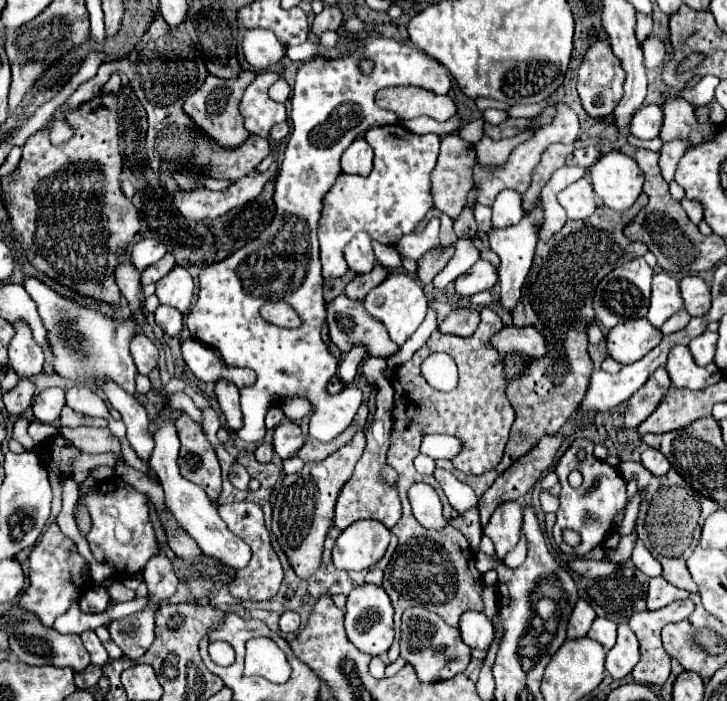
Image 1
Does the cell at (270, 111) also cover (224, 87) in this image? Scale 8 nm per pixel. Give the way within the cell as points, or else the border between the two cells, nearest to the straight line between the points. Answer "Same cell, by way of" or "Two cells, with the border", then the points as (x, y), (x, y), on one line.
Two cells, with the border (252, 135), (245, 128), (244, 118), (241, 116), (239, 106), (242, 95), (255, 81), (257, 72)

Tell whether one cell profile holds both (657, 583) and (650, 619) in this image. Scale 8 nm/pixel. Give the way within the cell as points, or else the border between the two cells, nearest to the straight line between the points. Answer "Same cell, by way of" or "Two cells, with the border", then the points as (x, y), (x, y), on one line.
Two cells, with the border (646, 609), (660, 610), (661, 608), (664, 608), (666, 605), (672, 604), (673, 602), (684, 600)

